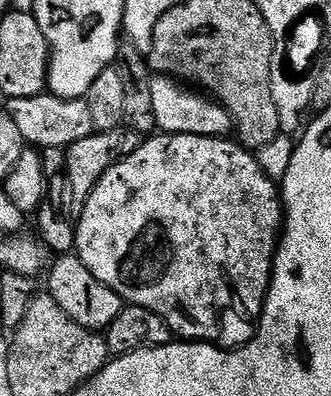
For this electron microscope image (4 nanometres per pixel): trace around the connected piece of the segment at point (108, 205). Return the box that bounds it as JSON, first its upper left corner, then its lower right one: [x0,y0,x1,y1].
[75,133,283,342]

